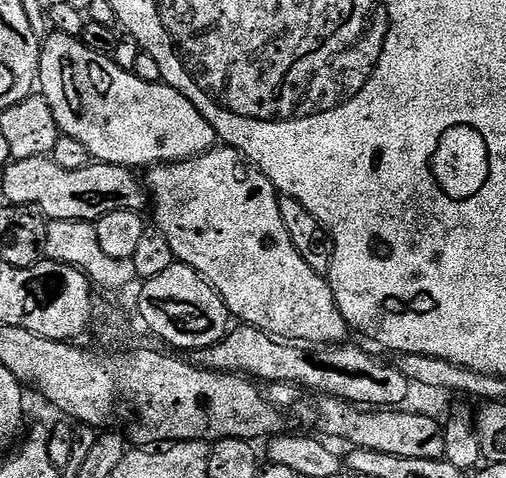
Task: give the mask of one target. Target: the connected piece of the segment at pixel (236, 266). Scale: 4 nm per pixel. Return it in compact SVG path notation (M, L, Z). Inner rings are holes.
M217 146L210 151L204 152L201 156L194 156L190 160L178 160L174 164L157 164L146 172L146 187L150 197L150 213L154 219L155 227L159 228L162 234L166 234L166 242L170 242L170 250L174 250L177 261L181 264L188 264L200 276L211 284L212 289L224 300L233 317L236 316L241 325L250 328L260 328L269 336L275 336L282 340L290 340L301 344L338 344L349 339L350 329L348 323L342 318L338 306L334 302L334 294L327 279L319 276L306 262L302 262L302 254L294 250L294 242L290 242L290 234L286 234L286 226L282 222L280 213L280 196L276 187L261 174L253 164L249 164L241 153L235 148Z

